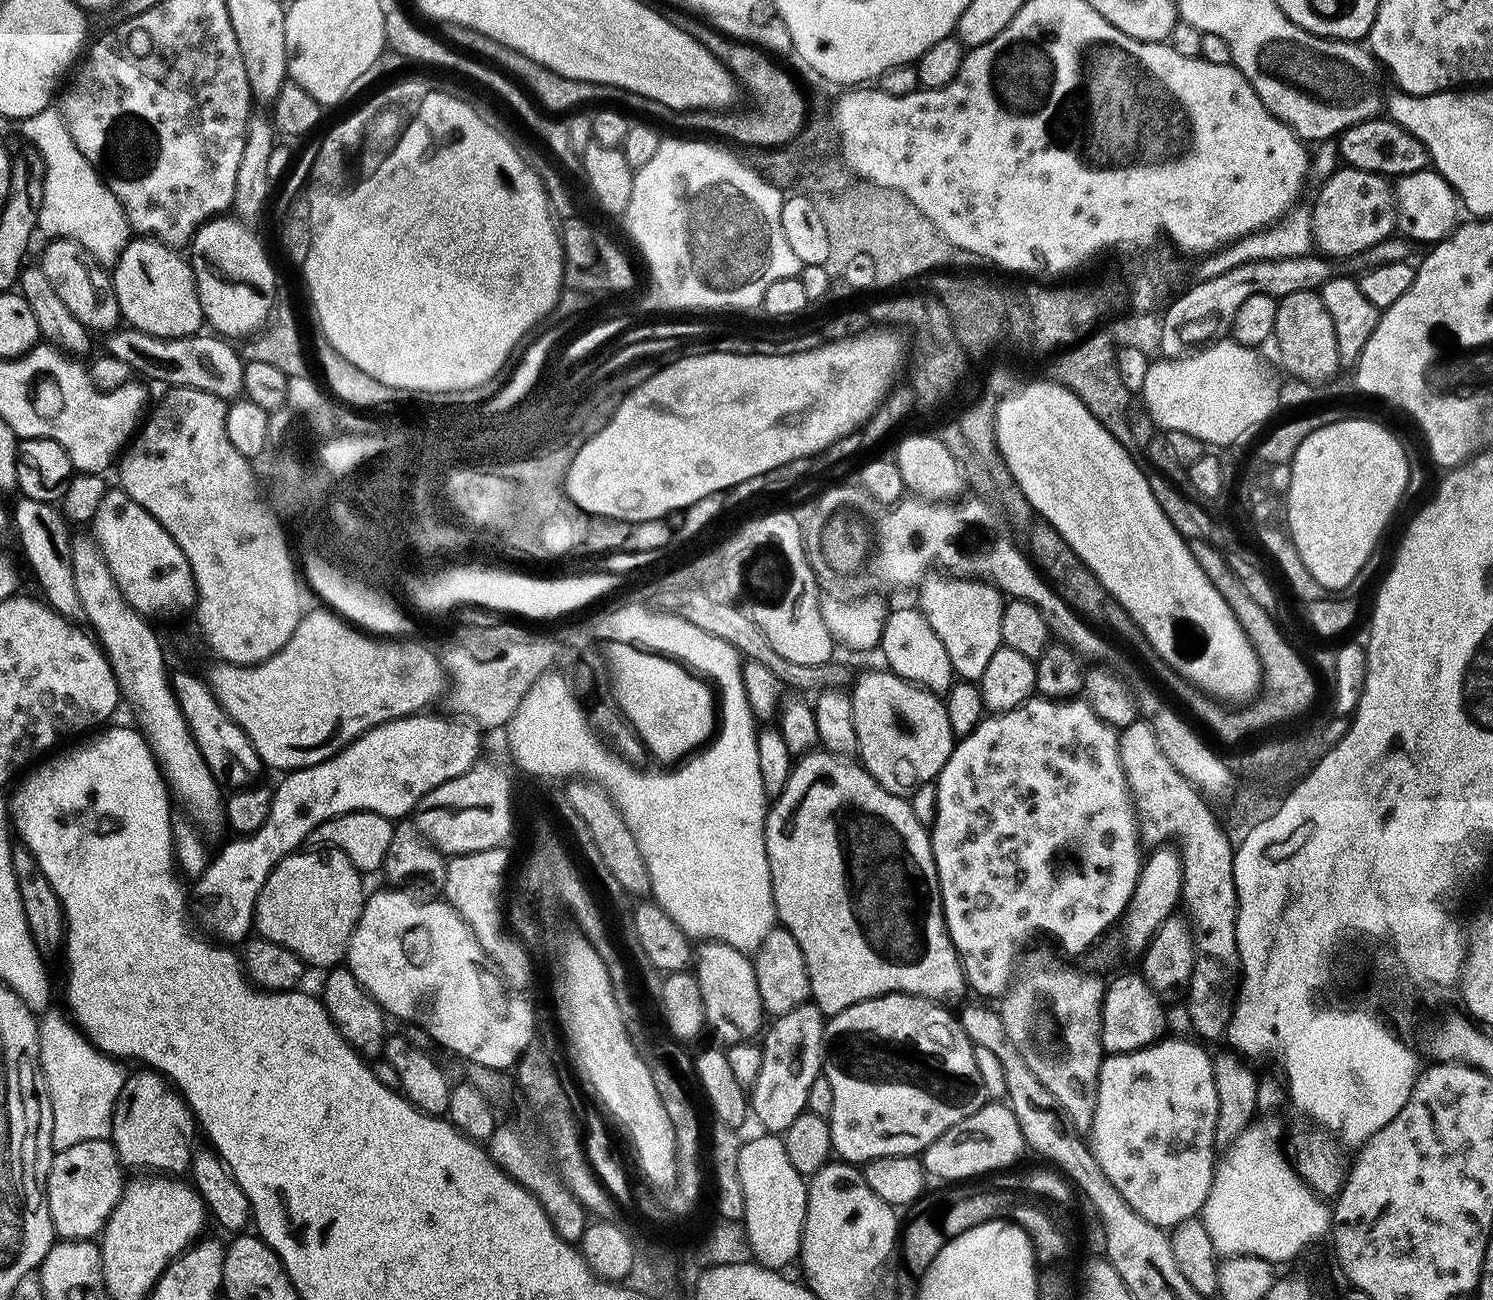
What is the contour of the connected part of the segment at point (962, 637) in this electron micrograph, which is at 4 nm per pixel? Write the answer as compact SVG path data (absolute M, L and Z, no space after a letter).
M951 574L939 575L923 577L918 588L918 607L923 612L926 622L930 622L934 634L942 638L946 654L950 654L953 673L961 681L979 682L982 674L986 674L986 666L990 657L994 655L994 650L1002 646L1005 597L999 588L987 584L984 580L970 580Z

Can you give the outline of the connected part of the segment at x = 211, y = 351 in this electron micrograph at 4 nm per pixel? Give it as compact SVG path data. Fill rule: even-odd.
M123 328L113 331L105 340L107 355L116 358L128 366L131 371L136 371L156 382L166 382L171 387L200 389L212 393L215 397L225 402L237 399L244 391L244 365L241 353L229 345L227 339L216 334L197 334L184 336L182 339L166 340L159 336L148 335L133 328Z

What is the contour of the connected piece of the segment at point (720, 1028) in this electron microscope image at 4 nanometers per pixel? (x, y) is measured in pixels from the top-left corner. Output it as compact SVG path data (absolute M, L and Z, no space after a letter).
M704 942L699 946L701 948L697 947L694 952L694 975L702 990L707 1027L713 1028L728 1044L748 1040L751 1036L759 1037L765 1027L766 1013L758 990L753 961L729 944Z

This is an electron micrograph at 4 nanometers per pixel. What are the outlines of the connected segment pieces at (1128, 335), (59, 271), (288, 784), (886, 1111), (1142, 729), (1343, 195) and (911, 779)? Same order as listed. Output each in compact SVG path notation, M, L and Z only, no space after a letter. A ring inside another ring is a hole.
M1140 310L1129 311L1107 321L1079 344L1059 351L1052 359L1049 379L1064 385L1093 414L1097 425L1115 438L1123 451L1135 451L1136 438L1130 426L1128 408L1132 394L1126 390L1117 366L1117 354L1121 348L1136 349L1149 358L1160 352L1163 315ZM1105 324L1107 324L1105 326Z
M52 238L47 243L42 267L46 278L50 278L50 286L54 286L54 294L58 294L58 298L66 302L66 310L70 310L70 314L93 333L111 333L122 317L109 269L78 242Z
M417 714L415 716L405 716L402 720L387 720L384 724L380 724L377 728L371 728L369 732L364 733L363 736L357 738L348 747L342 749L334 758L330 758L326 762L322 762L318 766L310 766L309 768L300 768L296 772L289 772L283 777L284 781L281 782L277 788L274 788L272 795L272 805L270 806L269 817L266 822L252 835L245 835L243 838L232 838L220 854L211 859L208 867L205 868L204 873L195 877L194 884L196 884L196 896L194 892L194 912L200 915L200 920L213 932L211 935L217 941L223 942L228 946L237 946L236 944L243 945L249 939L248 935L253 935L254 921L256 919L256 903L258 902L258 894L262 890L262 886L266 886L266 878L270 878L270 874L278 866L280 860L284 860L293 852L301 847L300 844L308 835L311 834L315 828L323 829L328 821L336 819L337 816L345 816L347 812L377 812L389 818L404 818L407 817L408 811L411 810L415 804L419 805L423 801L424 796L430 790L434 790L442 782L446 782L450 778L458 778L458 774L462 774L466 770L470 770L472 765L481 759L480 756L480 735L481 729L475 723L469 722L464 718L449 718L447 720L444 716L428 716L432 714Z
M834 1068L822 1070L822 1076L830 1082L830 1090L834 1094L830 1117L834 1140L838 1145L838 1152L844 1155L841 1157L848 1162L856 1162L863 1152L878 1147L884 1136L916 1136L920 1146L927 1146L943 1132L963 1125L967 1116L974 1115L986 1102L986 1092L978 1092L966 1106L954 1110L936 1102L936 1096L914 1084L866 1086L838 1074Z
M1137 718L1133 724L1123 728L1123 730L1119 733L1119 738L1120 761L1124 767L1124 777L1128 779L1128 791L1132 793L1132 798L1136 805L1136 811L1138 813L1138 827L1143 843L1145 845L1152 844L1151 846L1164 846L1169 842L1174 842L1170 840L1177 840L1177 842L1180 843L1180 846L1178 845L1178 853L1180 856L1181 866L1183 868L1182 904L1183 907L1188 907L1188 914L1186 913L1186 916L1192 927L1195 946L1194 964L1190 979L1186 985L1186 996L1196 996L1196 988L1208 988L1208 992L1224 992L1224 996L1234 996L1236 992L1236 984L1234 979L1241 971L1239 950L1237 950L1237 888L1234 886L1234 866L1232 865L1234 844L1231 844L1231 842L1228 841L1227 834L1220 829L1219 822L1212 817L1212 812L1210 809L1208 809L1209 801L1205 799L1203 795L1201 795L1196 787L1193 786L1193 784L1190 783L1185 776L1180 774L1178 770L1174 770L1174 766L1170 762L1170 758L1166 758L1166 754L1162 754L1162 750L1158 746L1158 738L1154 738L1154 730L1148 725L1147 720Z
M1340 166L1324 184L1319 186L1315 194L1317 196L1314 197L1312 205L1312 239L1315 247L1321 248L1328 256L1351 258L1360 252L1365 252L1370 246L1389 239L1397 231L1394 188L1378 173Z
M891 670L883 671L868 672L856 685L851 685L853 688L852 698L850 694L850 711L853 730L856 732L856 752L864 768L887 792L909 799L926 784L931 785L935 781L955 748L953 743L946 745L936 740L936 728L946 734L953 729L948 721L945 701L937 693L913 684L911 680L895 676Z

